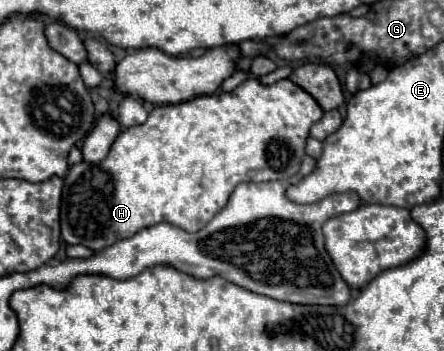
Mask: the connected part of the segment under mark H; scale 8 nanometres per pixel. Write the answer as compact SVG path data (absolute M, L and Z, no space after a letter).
M249 78L233 92L197 96L181 104L155 106L145 124L123 130L113 142L107 158L97 164L79 162L69 168L61 198L61 236L67 244L81 244L103 250L117 240L129 238L141 228L169 222L187 232L197 232L221 210L239 182L285 180L299 170L305 156L309 128L323 116L323 110L289 80L271 86Z

